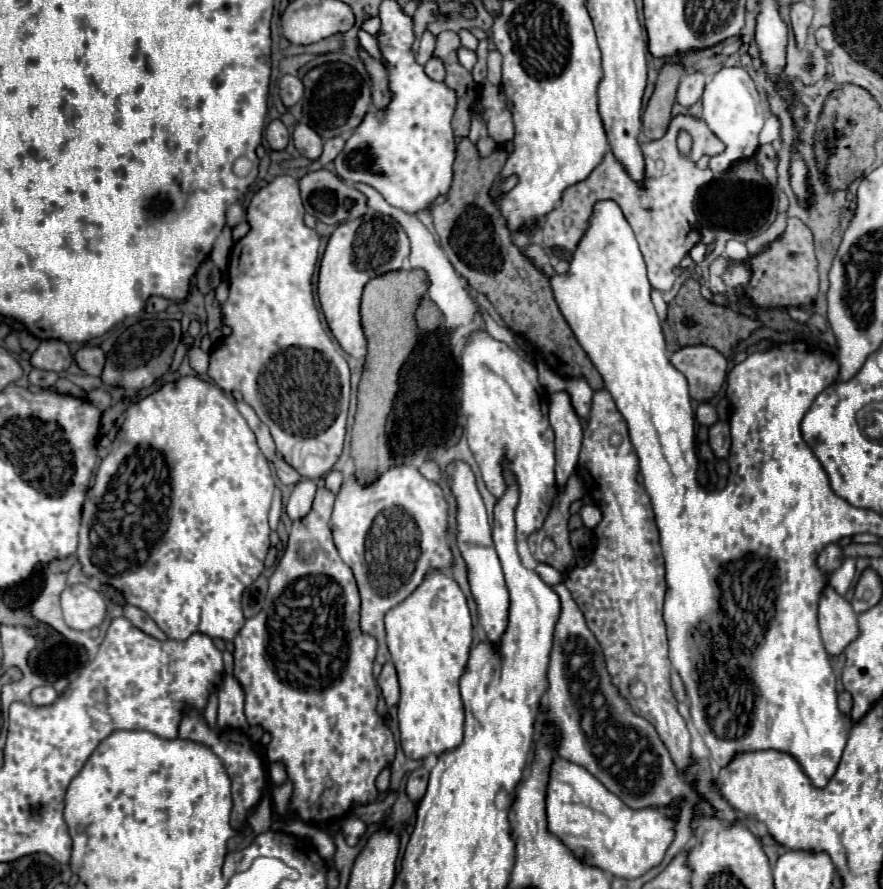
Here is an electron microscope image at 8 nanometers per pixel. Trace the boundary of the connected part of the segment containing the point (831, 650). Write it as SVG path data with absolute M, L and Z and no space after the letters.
M826 586L818 606L820 632L824 648L830 656L840 656L844 648L858 638L858 614L852 604L846 602L832 586Z

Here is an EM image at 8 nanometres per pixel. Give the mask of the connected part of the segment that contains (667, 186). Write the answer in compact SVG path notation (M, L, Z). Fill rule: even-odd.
M690 114L674 116L668 126L668 132L660 140L640 144L644 164L646 164L644 184L636 184L628 176L628 172L624 172L624 166L616 160L616 156L608 152L586 180L574 186L568 186L564 190L560 206L556 206L546 216L546 220L542 222L544 246L546 248L558 246L568 252L574 252L576 244L580 242L580 236L584 236L584 232L588 230L588 220L592 218L594 204L600 200L614 200L636 234L640 252L648 268L648 282L652 284L652 288L660 292L668 292L676 278L672 268L678 266L680 260L690 252L690 248L698 244L698 240L701 239L696 220L697 214L694 212L694 198L697 197L698 190L712 180L712 172L698 170L696 160L703 155L714 156L721 153L722 144L724 143L708 130L702 118L696 118ZM678 130L686 130L692 136L692 149L688 158L678 154L678 148L676 148Z

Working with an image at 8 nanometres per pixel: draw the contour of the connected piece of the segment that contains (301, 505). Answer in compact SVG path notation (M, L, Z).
M300 480L286 504L286 514L308 514L312 508L316 484L314 480Z

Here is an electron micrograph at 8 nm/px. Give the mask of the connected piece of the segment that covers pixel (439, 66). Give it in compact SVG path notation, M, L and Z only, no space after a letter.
M430 58L428 62L426 62L426 66L424 66L424 72L432 78L432 80L436 80L436 82L442 82L444 80L444 64L442 64L442 60L440 58Z

